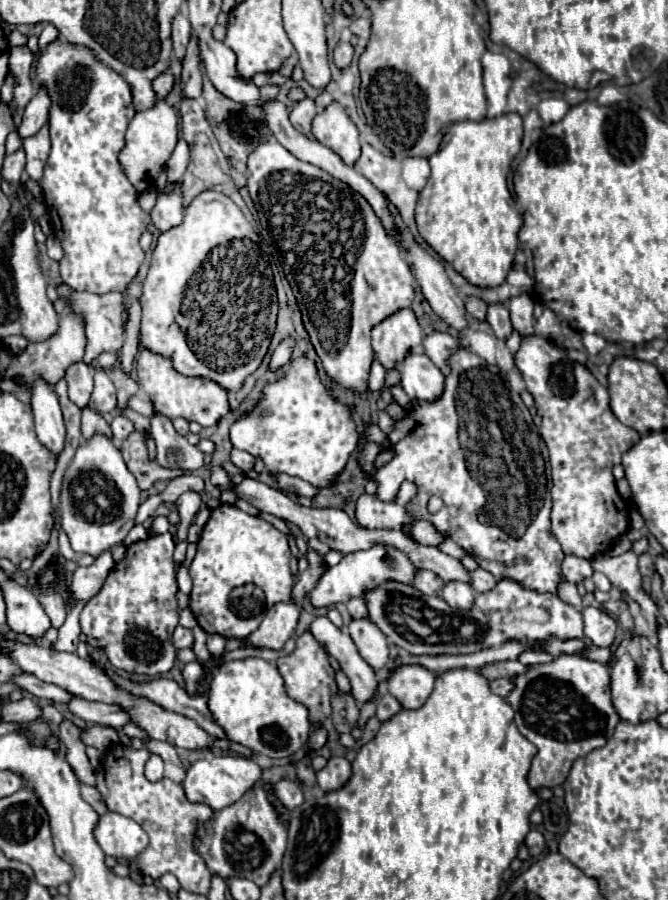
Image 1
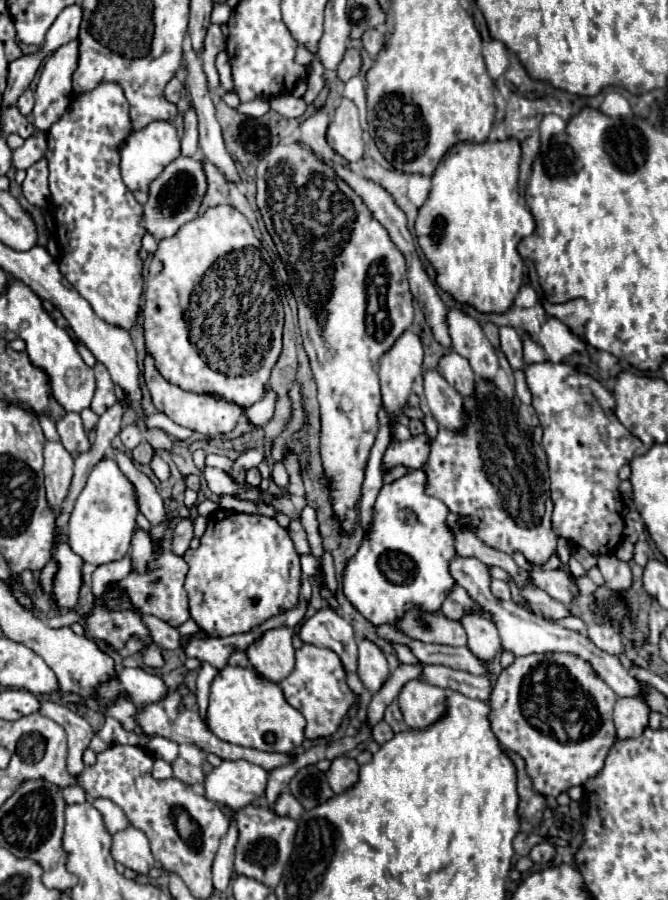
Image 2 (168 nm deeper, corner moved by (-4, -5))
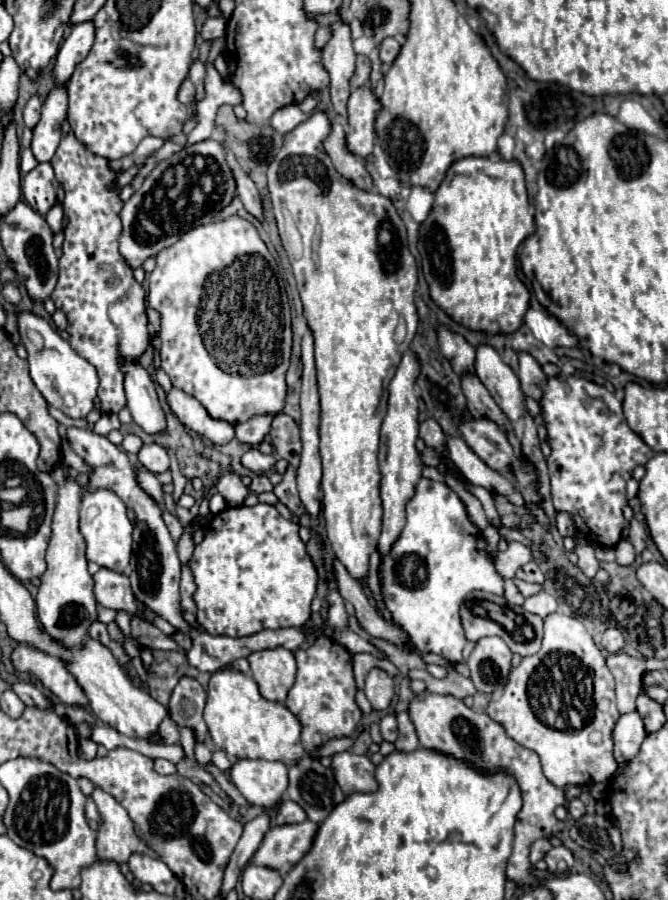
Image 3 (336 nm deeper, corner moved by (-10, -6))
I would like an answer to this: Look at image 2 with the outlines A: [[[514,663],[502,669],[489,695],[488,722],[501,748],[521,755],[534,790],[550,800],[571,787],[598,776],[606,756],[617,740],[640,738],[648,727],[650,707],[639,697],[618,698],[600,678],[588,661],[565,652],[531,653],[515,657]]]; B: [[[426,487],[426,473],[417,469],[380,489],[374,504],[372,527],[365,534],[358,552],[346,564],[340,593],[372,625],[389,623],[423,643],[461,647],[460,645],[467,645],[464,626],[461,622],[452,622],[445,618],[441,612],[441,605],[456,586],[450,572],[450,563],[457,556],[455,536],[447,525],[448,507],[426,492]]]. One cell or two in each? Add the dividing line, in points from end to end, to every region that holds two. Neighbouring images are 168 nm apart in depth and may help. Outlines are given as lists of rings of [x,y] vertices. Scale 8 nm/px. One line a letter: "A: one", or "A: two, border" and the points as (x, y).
A: two, border (619, 698), (612, 710), (612, 722), (617, 739)
B: two, border (440, 612), (427, 612), (415, 605), (392, 623)

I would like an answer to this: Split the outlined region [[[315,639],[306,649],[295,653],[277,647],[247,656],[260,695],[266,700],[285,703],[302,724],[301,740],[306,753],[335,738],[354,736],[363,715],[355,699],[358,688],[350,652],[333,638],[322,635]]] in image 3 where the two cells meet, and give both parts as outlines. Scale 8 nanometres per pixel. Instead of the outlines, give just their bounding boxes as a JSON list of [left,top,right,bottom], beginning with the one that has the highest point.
[[285,635,363,753],[247,647,297,703]]

